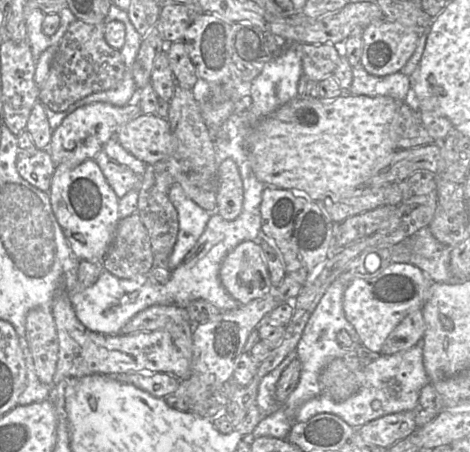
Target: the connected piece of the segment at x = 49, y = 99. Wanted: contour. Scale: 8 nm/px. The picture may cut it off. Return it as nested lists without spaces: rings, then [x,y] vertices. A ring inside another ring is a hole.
[[[78,19],[69,25],[58,44],[48,77],[41,86],[38,102],[54,112],[63,112],[76,101],[119,84],[125,72],[124,59],[119,50],[106,42],[104,30],[105,23],[87,24]]]

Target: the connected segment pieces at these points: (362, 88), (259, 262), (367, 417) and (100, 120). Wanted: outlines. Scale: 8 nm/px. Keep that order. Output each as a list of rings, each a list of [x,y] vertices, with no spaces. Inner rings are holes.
[[[361,64],[352,67],[353,80],[346,92],[369,97],[388,96],[403,102],[410,89],[410,78],[401,72],[378,77],[369,74]]]
[[[259,240],[238,244],[223,260],[219,277],[240,305],[262,298],[274,289]]]
[[[423,340],[403,352],[392,355],[379,355],[363,370],[364,383],[360,389],[342,402],[335,402],[325,395],[304,402],[297,410],[295,423],[304,422],[320,413],[331,413],[340,417],[349,426],[358,429],[379,417],[403,412],[415,412],[419,408],[419,393],[427,385],[429,378],[423,366]]]
[[[137,96],[133,102],[125,106],[95,102],[77,108],[52,133],[48,151],[54,164],[80,164],[87,159],[94,159],[105,143],[110,138],[114,138],[122,126],[140,114],[142,113],[137,103]]]

